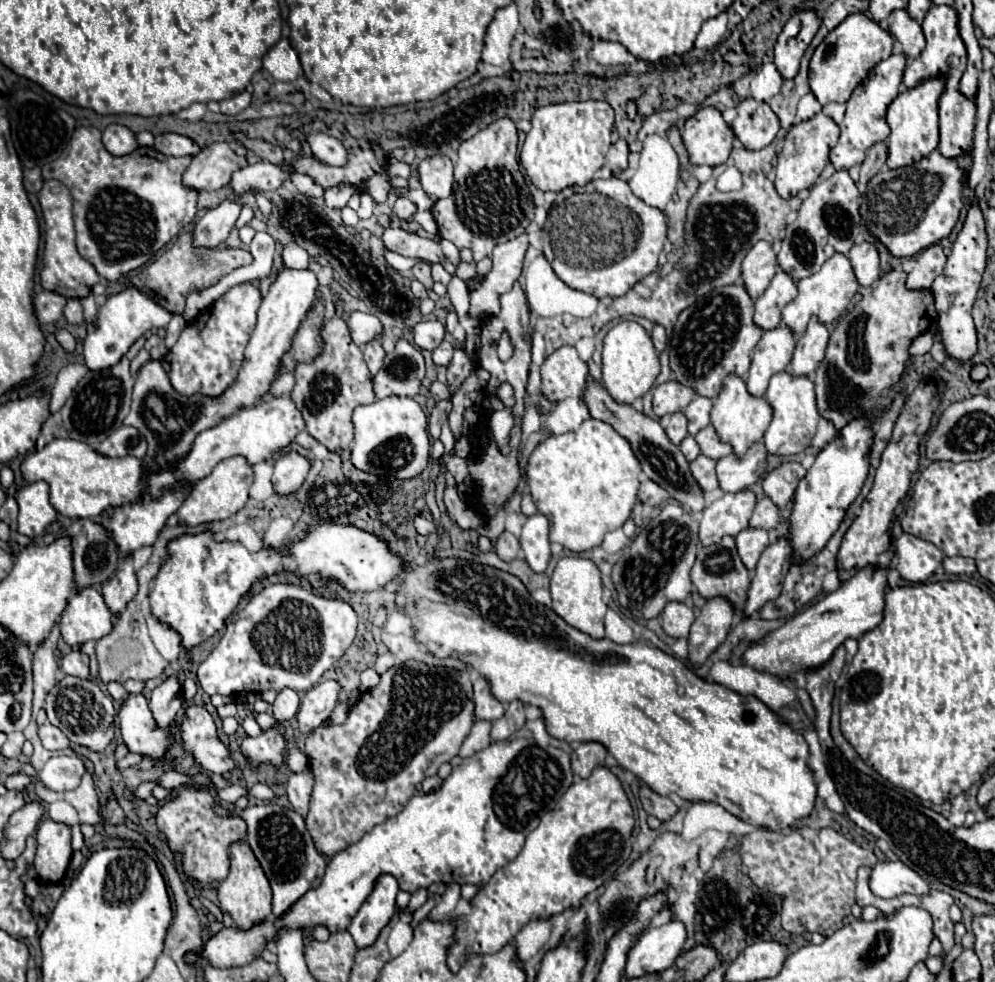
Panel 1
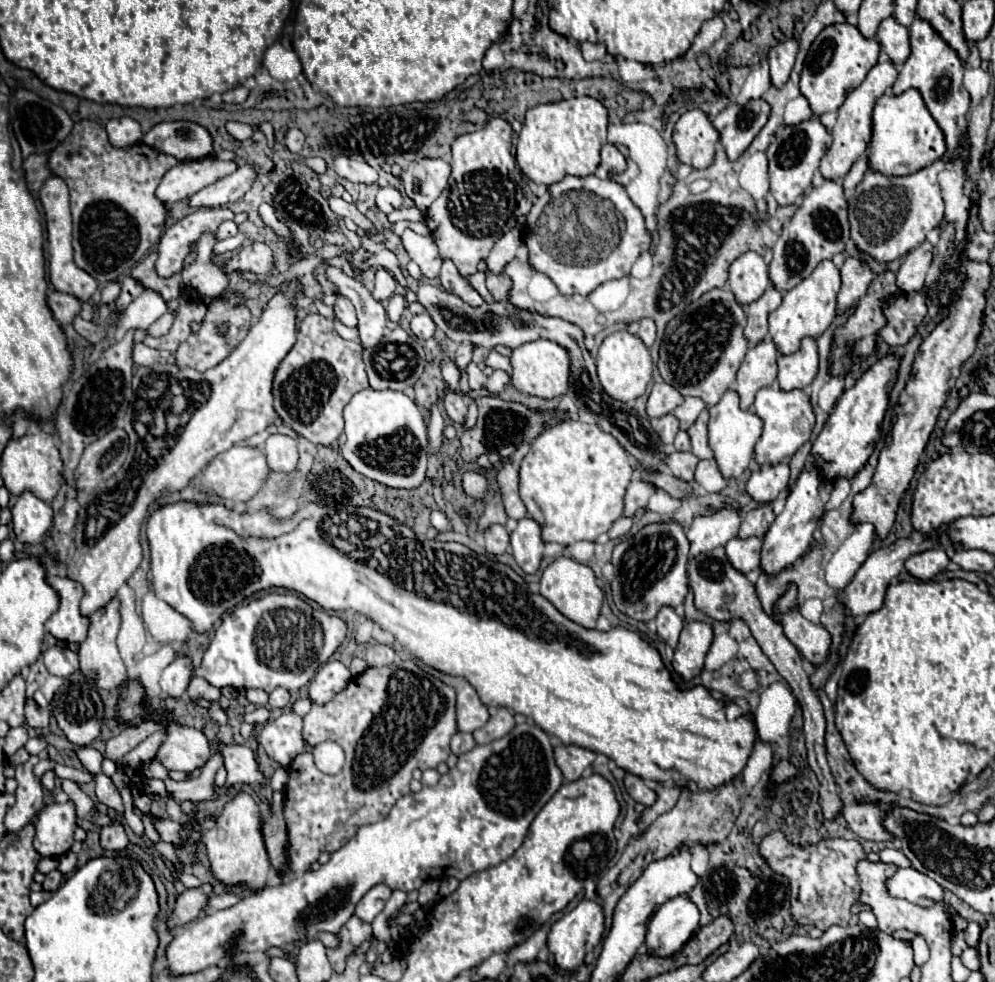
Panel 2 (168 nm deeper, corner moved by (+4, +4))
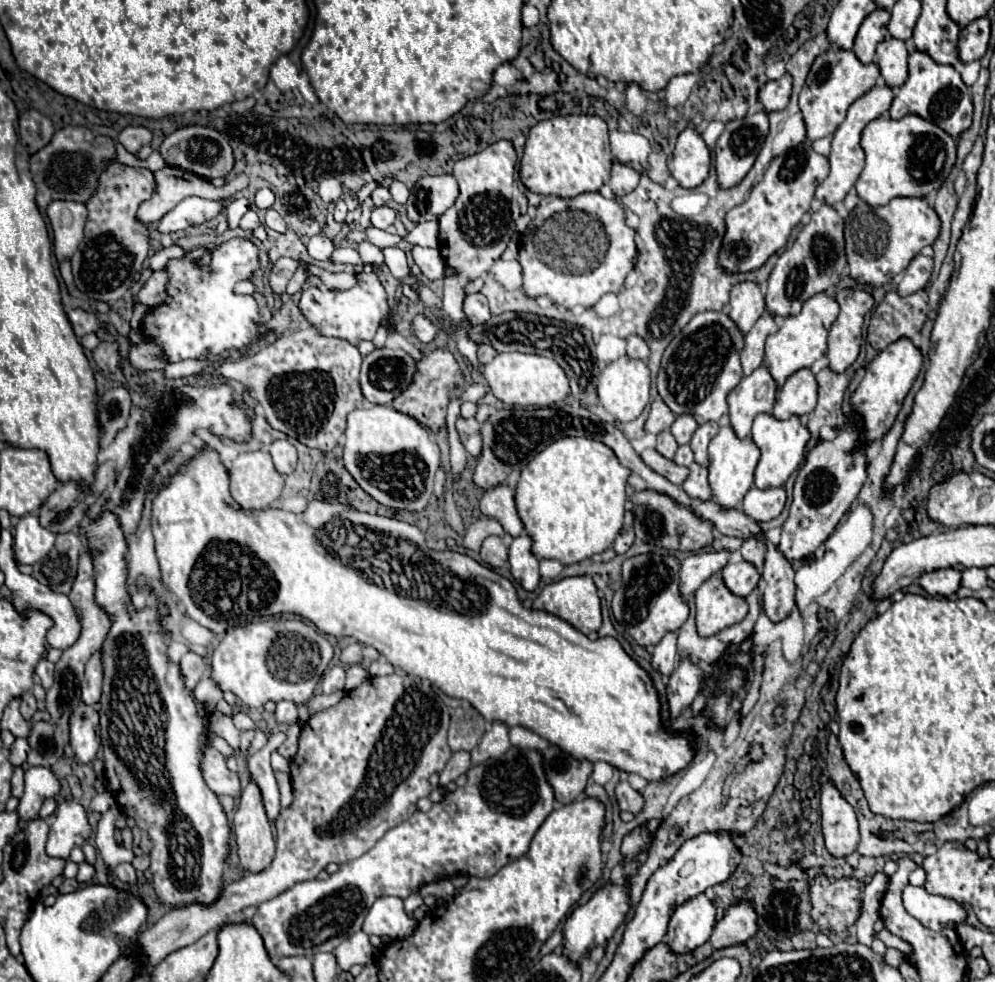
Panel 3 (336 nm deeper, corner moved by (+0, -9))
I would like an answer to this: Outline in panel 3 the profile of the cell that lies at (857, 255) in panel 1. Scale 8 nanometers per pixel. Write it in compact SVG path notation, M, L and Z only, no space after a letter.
M856 287L838 291L836 301L840 303L840 313L828 335L828 359L832 371L844 373L858 357L864 315L872 309L874 299L868 291Z

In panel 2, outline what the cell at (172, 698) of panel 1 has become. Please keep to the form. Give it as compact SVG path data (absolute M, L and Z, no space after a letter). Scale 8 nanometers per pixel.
M176 656L162 672L160 686L170 696L182 696L188 688L190 676L192 676L192 660L188 656Z

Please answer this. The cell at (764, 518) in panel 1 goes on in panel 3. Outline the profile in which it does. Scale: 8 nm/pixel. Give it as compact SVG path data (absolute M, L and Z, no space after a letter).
M752 535L744 541L744 545L740 547L740 553L742 557L748 561L748 563L754 563L758 569L762 569L764 565L764 555L766 555L766 543L764 543L764 537L762 535Z

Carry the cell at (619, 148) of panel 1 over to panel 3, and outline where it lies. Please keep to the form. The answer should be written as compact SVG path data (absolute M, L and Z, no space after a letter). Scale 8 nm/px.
M614 161L614 165L612 165L612 177L610 177L608 185L612 187L612 191L614 191L616 197L622 197L622 195L634 191L634 187L638 185L638 179L640 179L640 175L632 167Z

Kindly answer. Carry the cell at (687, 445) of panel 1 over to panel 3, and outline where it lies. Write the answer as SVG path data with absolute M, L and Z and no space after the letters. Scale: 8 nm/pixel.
M682 445L682 447L678 447L678 451L676 451L676 457L674 457L674 463L690 467L690 463L692 463L692 461L694 461L694 455L692 455L692 449L690 449L690 445Z

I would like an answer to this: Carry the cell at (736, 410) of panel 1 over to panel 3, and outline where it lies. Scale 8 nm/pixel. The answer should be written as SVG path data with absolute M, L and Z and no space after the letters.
M732 425L720 427L718 435L710 441L710 467L708 467L710 477L708 481L714 493L714 501L720 503L724 509L738 507L754 483L754 469L758 465L758 459L760 459L760 449L752 441L752 437L740 439L736 437Z

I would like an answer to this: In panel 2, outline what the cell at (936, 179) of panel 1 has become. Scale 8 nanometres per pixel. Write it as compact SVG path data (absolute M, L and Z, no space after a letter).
M938 160L910 176L864 174L862 182L856 186L856 204L850 210L850 236L856 248L876 262L892 262L922 244L926 234L944 218L944 200L938 184L938 172L942 168L944 164Z

